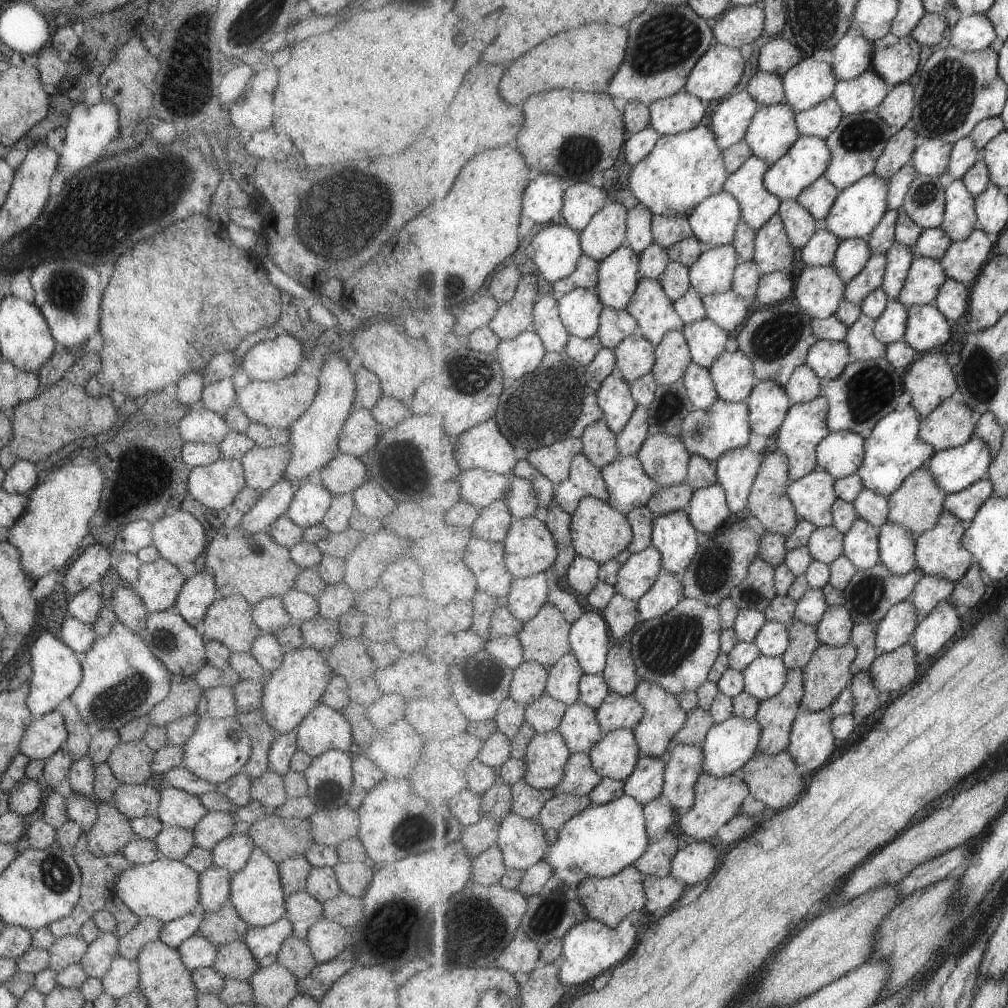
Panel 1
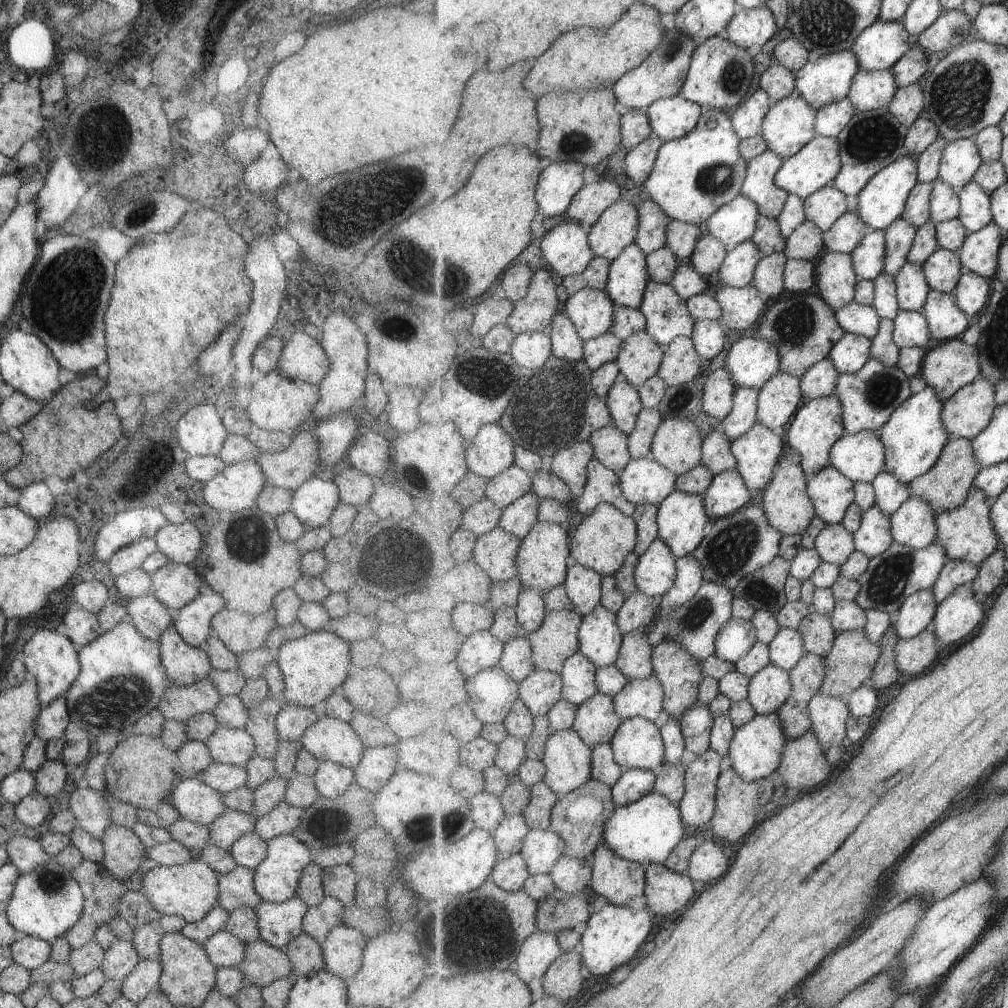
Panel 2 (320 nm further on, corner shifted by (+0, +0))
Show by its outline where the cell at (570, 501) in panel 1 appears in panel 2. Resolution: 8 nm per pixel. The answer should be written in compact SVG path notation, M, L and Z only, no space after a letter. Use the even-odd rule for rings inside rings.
M593 458L587 466L587 486L583 494L578 496L574 509L583 517L591 516L601 502L615 506L625 515L633 517L635 514L636 505L623 494L619 475Z

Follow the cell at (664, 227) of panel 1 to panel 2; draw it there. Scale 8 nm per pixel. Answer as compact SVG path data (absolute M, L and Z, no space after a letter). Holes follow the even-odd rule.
M673 219L667 226L667 247L680 262L690 259L699 238L701 238L701 228L698 225Z

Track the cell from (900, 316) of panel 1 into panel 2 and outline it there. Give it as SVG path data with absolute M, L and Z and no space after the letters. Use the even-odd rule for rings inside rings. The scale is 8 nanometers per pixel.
M899 310L894 319L894 342L900 349L908 347L923 347L929 344L932 335L925 314L916 311Z

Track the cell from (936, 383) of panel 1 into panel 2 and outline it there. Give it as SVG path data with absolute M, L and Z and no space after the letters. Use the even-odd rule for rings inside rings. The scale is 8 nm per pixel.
M961 338L938 342L932 348L927 349L927 355L923 360L923 367L919 377L923 378L928 386L933 386L937 390L941 402L949 400L949 398L958 394L959 390L982 377L977 345L971 346Z

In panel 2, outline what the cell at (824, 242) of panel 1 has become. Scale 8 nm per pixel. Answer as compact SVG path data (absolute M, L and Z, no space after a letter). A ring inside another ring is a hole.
M852 207L850 211L843 214L842 218L839 218L838 222L824 232L823 242L827 252L852 254L853 250L859 246L859 242L870 231L869 226L861 220L861 216Z

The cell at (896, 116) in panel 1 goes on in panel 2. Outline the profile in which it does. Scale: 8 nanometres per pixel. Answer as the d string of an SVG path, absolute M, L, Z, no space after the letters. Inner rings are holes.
M914 83L907 87L900 87L894 101L887 108L909 129L924 115L925 106L923 89Z

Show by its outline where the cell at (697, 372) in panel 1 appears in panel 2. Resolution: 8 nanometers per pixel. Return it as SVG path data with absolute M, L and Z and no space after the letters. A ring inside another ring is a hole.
M723 367L710 369L703 386L704 412L720 421L725 420L733 410L737 388L729 371Z

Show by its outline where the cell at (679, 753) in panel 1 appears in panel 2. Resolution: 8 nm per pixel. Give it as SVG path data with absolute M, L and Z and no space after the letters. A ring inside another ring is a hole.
M715 750L697 755L685 770L686 792L678 803L683 822L691 828L704 828L715 817L717 782L721 777L723 756Z

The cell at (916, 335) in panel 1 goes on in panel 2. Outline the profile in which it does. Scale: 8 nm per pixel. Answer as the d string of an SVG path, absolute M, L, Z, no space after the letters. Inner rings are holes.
M931 290L927 296L923 313L927 316L932 338L935 338L937 343L963 335L973 323L951 294L935 290Z

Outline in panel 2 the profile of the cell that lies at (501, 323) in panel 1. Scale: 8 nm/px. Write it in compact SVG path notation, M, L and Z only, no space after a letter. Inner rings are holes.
M537 270L531 278L529 293L516 303L516 310L506 325L516 335L532 331L548 332L557 310L559 296L553 276L549 270Z

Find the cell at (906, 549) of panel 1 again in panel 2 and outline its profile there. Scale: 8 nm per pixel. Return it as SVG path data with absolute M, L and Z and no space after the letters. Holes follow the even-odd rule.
M912 495L905 505L890 517L894 542L915 549L938 543L936 516L929 502Z

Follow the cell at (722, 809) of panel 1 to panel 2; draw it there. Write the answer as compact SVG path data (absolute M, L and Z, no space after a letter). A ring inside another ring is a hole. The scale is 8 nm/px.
M733 766L723 770L717 782L715 817L709 825L714 835L730 843L739 842L741 838L745 838L755 826L757 827L761 810L771 802L771 790L775 794L775 784L769 777L745 782Z

